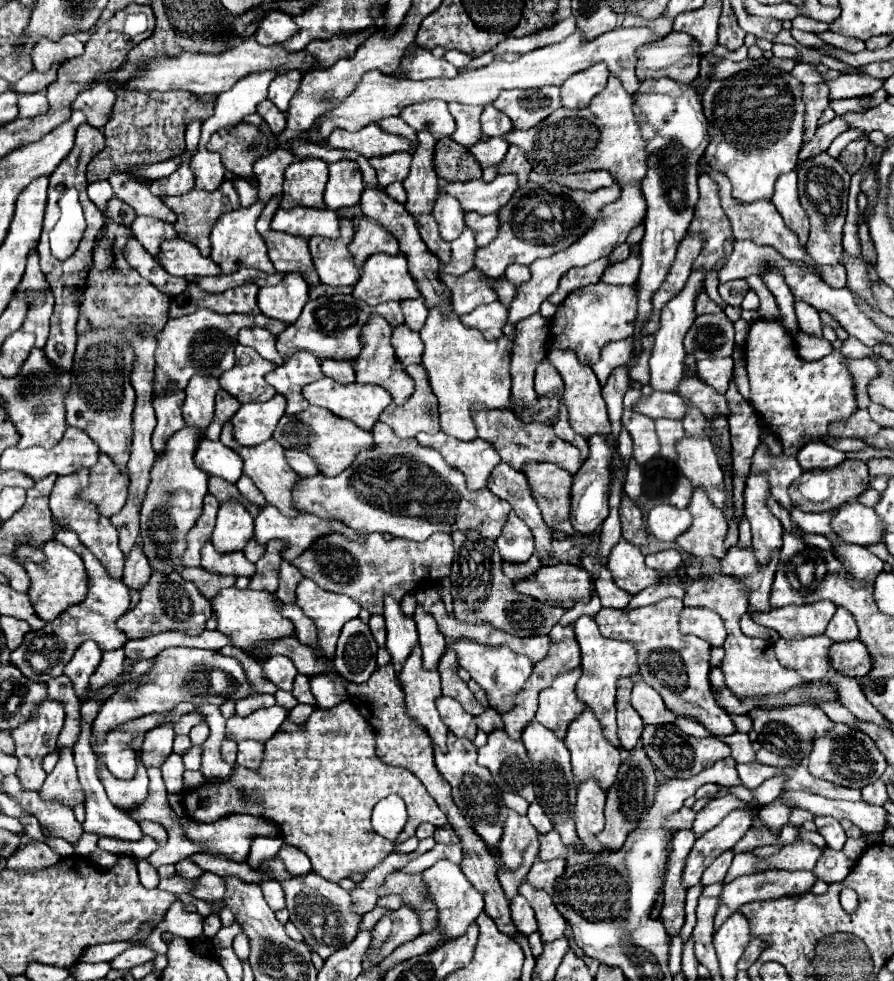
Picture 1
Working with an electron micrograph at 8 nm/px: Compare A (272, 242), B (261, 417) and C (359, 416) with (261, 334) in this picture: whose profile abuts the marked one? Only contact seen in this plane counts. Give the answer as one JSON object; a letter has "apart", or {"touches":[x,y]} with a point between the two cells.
{"A":"apart","B":"apart","C":"apart"}

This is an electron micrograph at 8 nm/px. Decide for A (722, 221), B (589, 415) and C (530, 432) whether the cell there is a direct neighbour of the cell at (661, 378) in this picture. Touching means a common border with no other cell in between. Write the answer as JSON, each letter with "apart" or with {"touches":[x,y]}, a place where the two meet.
{"A":{"touches":[700,269]},"B":"apart","C":"apart"}

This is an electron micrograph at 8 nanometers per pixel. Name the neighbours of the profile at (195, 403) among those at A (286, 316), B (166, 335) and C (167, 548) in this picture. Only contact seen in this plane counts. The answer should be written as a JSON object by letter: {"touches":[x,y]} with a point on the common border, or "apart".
{"A":"apart","B":{"touches":[200,374]},"C":{"touches":[195,424]}}

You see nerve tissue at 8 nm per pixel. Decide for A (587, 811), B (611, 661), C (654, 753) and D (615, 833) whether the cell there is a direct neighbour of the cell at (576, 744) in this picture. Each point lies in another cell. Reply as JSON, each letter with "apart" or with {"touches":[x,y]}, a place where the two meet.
{"A":{"touches":[596,780]},"B":{"touches":[602,727]},"C":"apart","D":{"touches":[617,774]}}

